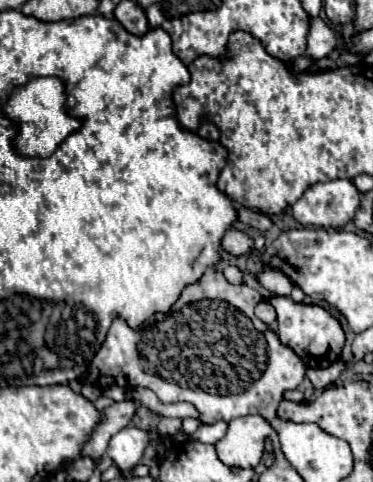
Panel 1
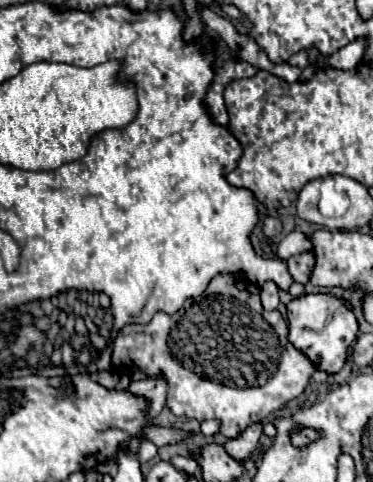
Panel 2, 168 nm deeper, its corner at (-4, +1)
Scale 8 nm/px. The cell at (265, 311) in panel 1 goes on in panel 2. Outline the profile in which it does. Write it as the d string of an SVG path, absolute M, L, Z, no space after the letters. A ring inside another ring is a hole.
M271 281L261 287L261 303L267 311L275 311L279 307L279 295L277 293L279 293L279 289Z

